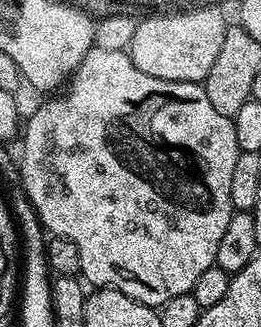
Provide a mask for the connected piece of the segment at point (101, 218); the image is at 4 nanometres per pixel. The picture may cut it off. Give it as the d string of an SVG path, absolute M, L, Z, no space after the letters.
M101 44L94 45L93 49L87 52L87 56L64 87L63 93L65 95L62 98L53 98L50 102L43 103L30 118L27 118L23 126L23 137L20 139L22 142L19 186L25 190L41 225L50 235L69 238L75 244L75 248L79 248L81 274L90 287L118 290L131 296L131 300L154 308L160 308L175 296L190 293L195 280L199 280L199 276L203 276L207 268L215 265L219 239L223 237L223 232L235 212L231 200L231 175L239 151L233 120L223 116L223 112L211 108L211 100L207 100L204 85L156 78L133 63L124 49L116 50L113 46Z

